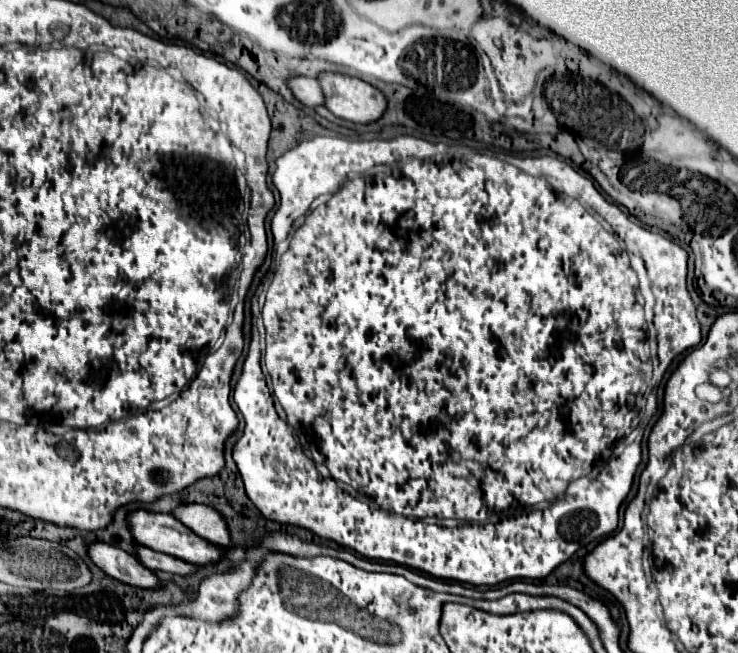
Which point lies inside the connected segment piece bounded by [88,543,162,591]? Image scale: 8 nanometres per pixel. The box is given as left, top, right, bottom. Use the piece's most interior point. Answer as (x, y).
(117, 563)

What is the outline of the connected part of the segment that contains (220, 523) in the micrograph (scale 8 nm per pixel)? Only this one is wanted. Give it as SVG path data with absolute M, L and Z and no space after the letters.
M196 503L180 505L174 509L174 517L178 517L188 529L198 533L200 537L206 537L216 545L222 545L222 547L232 545L226 519L208 505L196 505Z

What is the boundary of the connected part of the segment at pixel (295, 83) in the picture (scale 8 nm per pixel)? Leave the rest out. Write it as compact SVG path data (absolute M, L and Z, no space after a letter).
M294 77L288 81L292 93L296 95L296 99L300 103L304 103L306 107L320 107L324 105L324 93L322 87L316 79L308 79L308 77Z

